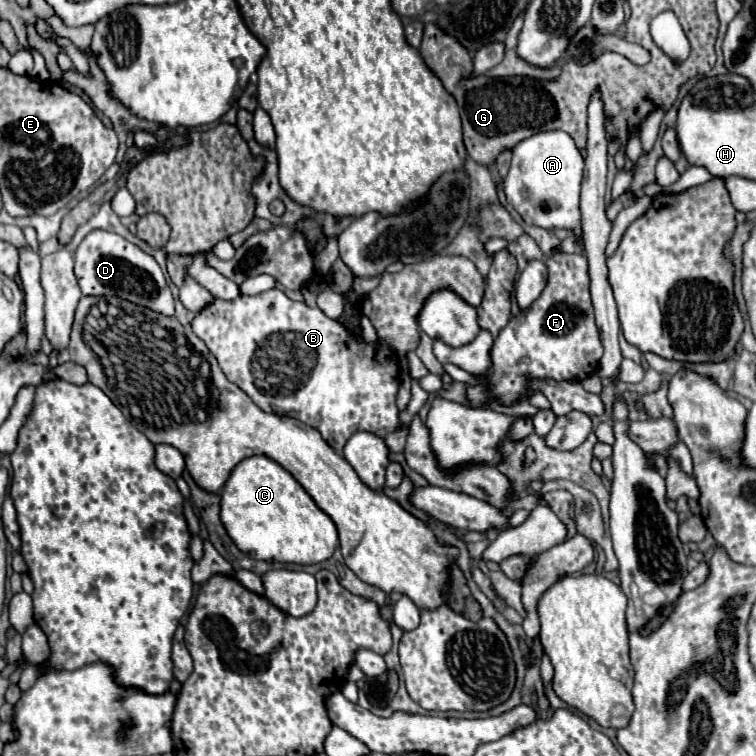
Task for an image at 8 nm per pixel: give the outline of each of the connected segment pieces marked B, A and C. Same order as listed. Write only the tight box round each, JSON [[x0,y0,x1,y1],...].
[[190,288,400,454],[504,130,584,232],[220,456,338,564]]

